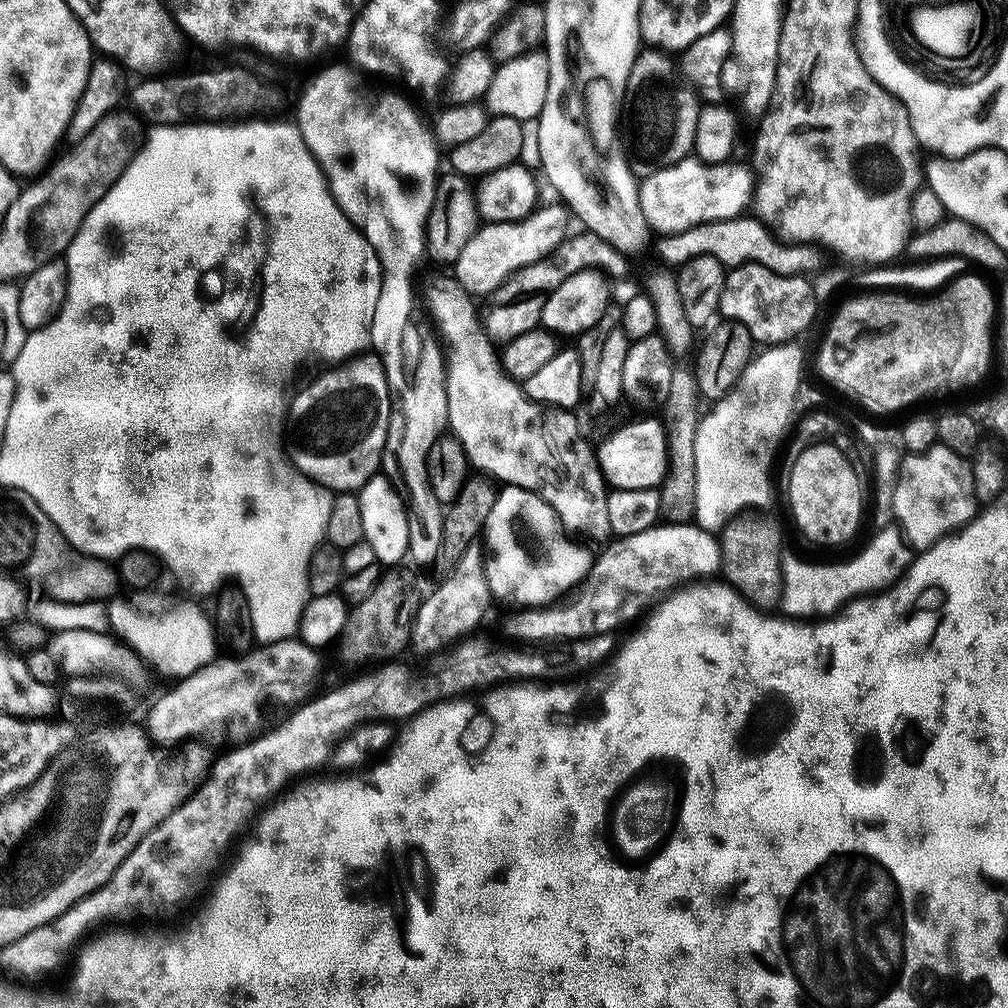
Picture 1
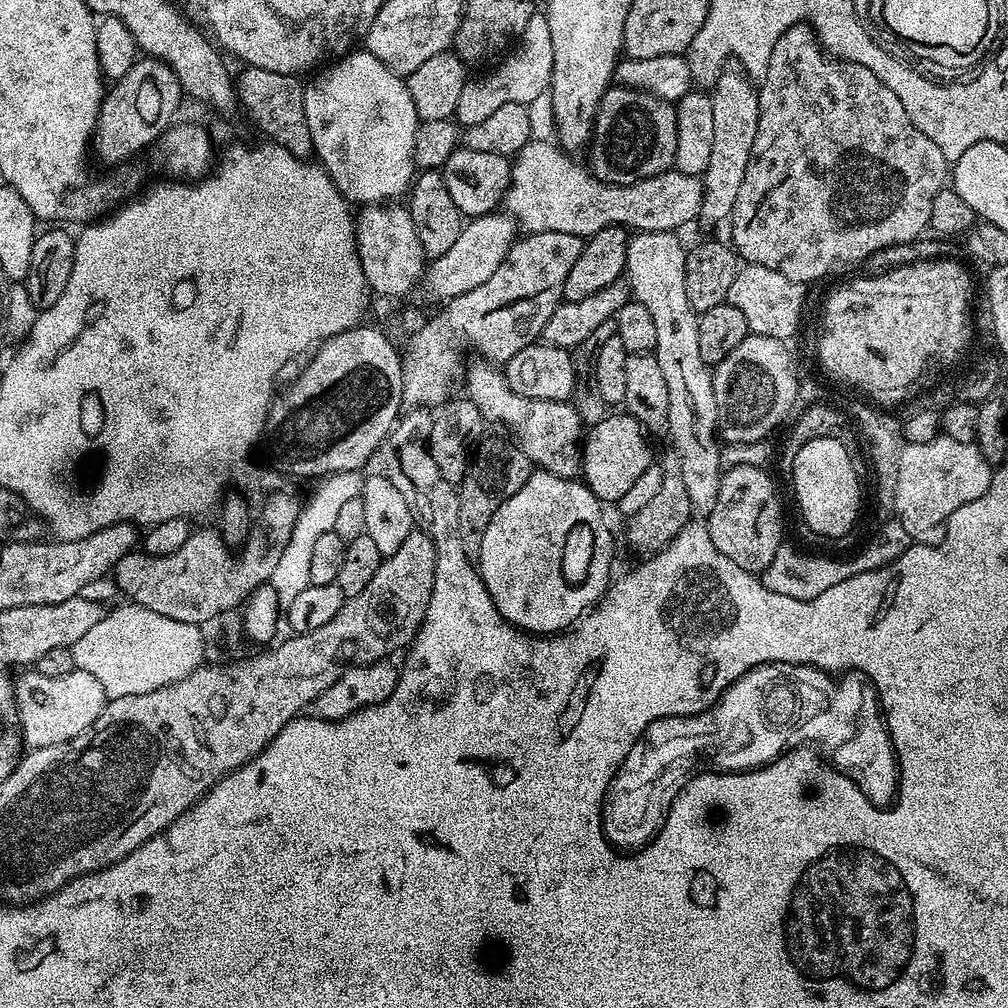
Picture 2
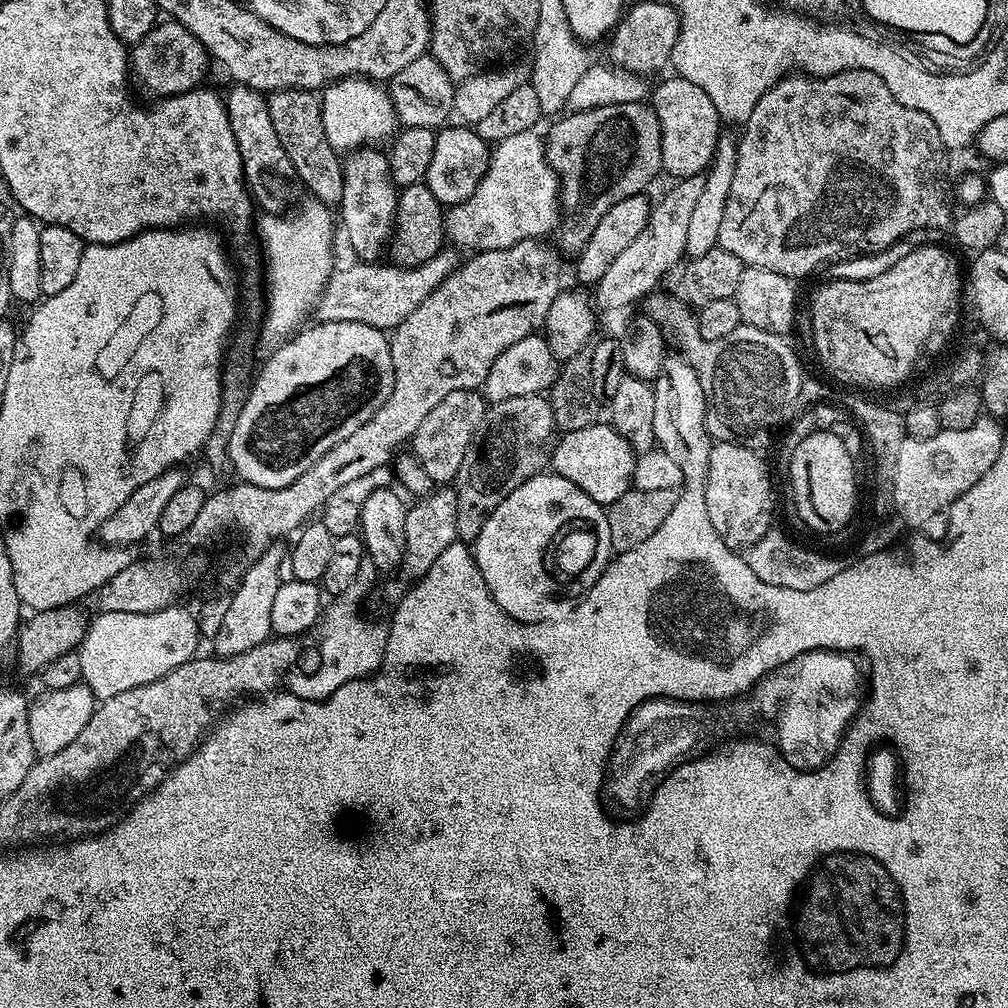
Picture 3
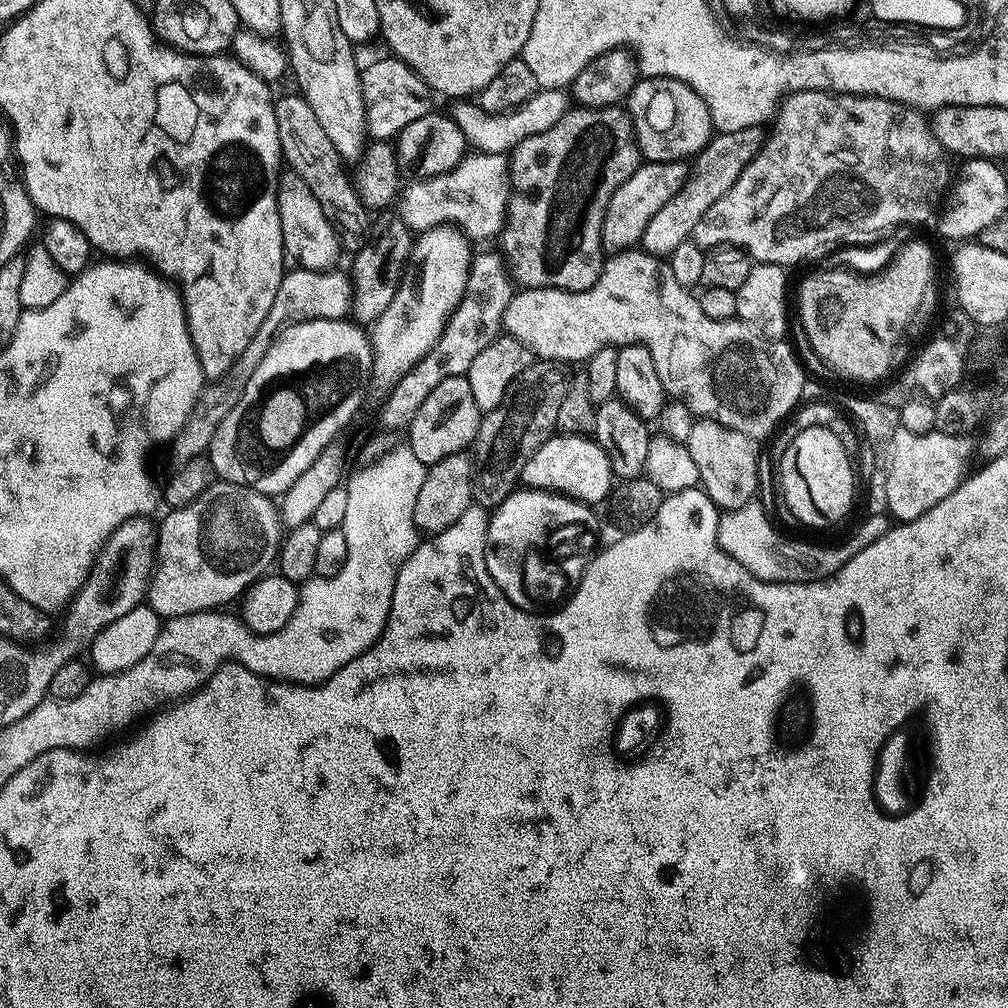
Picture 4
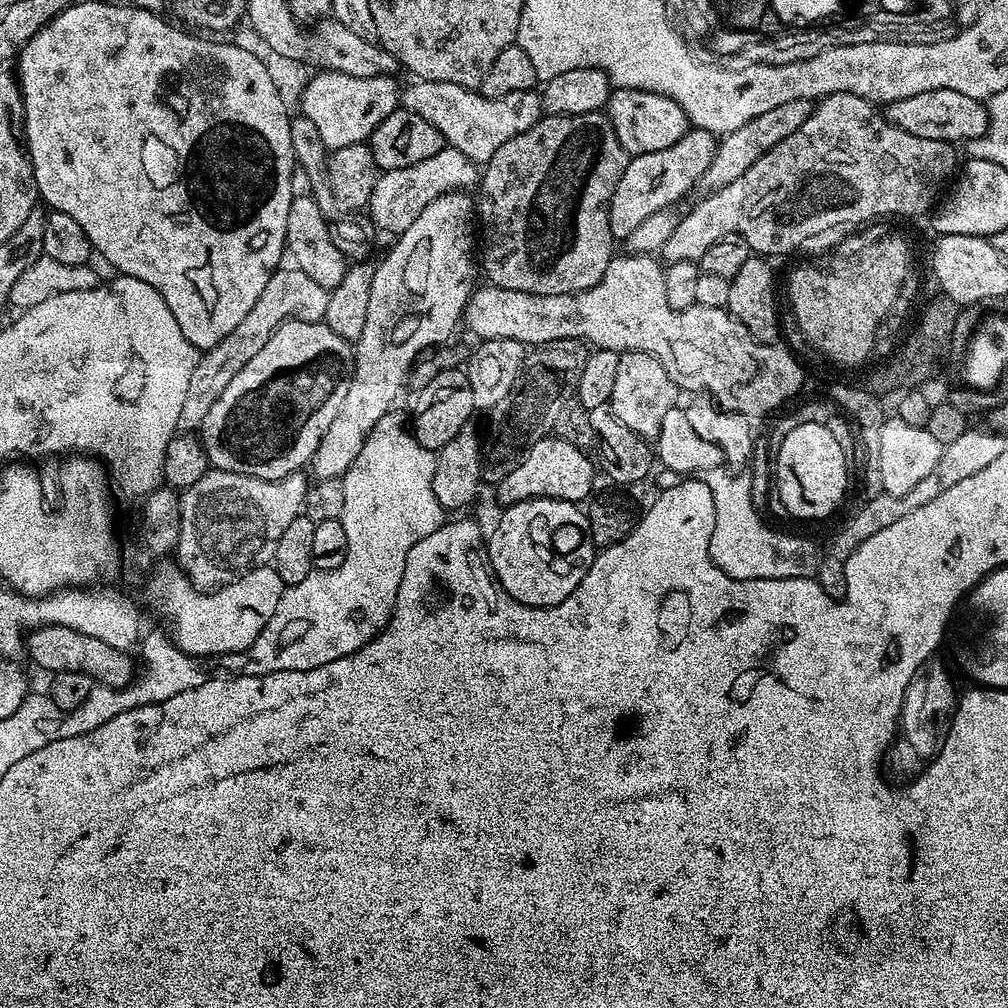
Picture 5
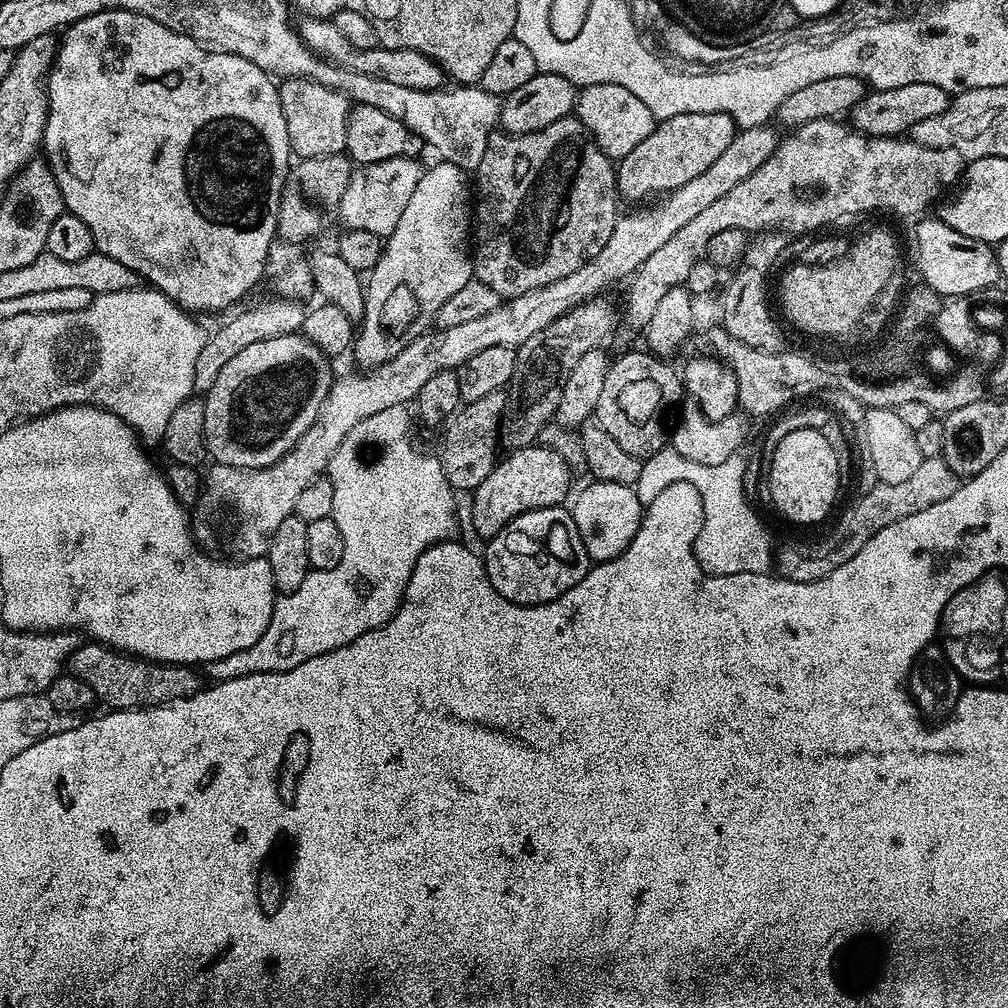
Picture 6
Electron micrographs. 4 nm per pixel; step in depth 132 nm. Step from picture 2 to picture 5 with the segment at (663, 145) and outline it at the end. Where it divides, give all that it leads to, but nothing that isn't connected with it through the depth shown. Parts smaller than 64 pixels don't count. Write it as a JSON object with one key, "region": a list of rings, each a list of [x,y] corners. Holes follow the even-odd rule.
{"region":[[[587,112],[581,116],[554,116],[544,114],[536,124],[530,126],[524,133],[504,142],[493,157],[483,165],[482,175],[478,180],[480,200],[478,196],[478,224],[484,227],[484,260],[482,256],[482,272],[488,275],[487,283],[497,288],[525,292],[526,294],[570,294],[585,292],[592,288],[606,274],[606,266],[610,266],[614,255],[614,238],[610,234],[610,218],[608,207],[612,204],[612,195],[618,186],[618,178],[626,170],[629,162],[628,152],[618,142],[618,134],[614,134],[614,126],[608,121],[607,115],[600,112]]]}

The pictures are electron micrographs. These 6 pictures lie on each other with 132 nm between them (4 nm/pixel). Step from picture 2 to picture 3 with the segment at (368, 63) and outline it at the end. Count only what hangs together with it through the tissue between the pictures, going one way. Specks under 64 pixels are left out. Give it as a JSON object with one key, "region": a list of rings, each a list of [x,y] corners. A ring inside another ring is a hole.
{"region":[[[349,78],[329,84],[320,96],[320,109],[322,126],[326,126],[326,138],[330,146],[341,154],[365,146],[379,145],[379,140],[387,141],[398,128],[392,98],[375,80]]]}

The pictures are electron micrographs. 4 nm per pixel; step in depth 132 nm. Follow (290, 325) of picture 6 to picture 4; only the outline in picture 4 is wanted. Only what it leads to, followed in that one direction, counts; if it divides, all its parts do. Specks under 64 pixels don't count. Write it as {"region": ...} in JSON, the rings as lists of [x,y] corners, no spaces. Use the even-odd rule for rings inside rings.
{"region":[[[299,266],[293,267],[293,269],[293,272],[292,269],[285,271],[282,286],[278,286],[278,295],[274,297],[274,306],[270,306],[270,314],[266,314],[266,322],[262,322],[262,326],[258,326],[258,334],[254,334],[250,346],[241,354],[235,368],[232,369],[230,373],[232,388],[209,387],[203,393],[202,402],[197,404],[193,410],[191,418],[184,423],[180,433],[170,441],[173,465],[185,464],[207,453],[218,426],[222,426],[222,418],[226,418],[226,414],[230,414],[232,407],[238,403],[240,393],[244,391],[250,374],[254,374],[254,370],[258,370],[258,362],[262,362],[266,350],[270,350],[276,337],[289,324],[300,324],[303,320],[343,320],[351,313],[354,287],[351,279],[345,273],[343,276],[340,270],[315,272]]]}

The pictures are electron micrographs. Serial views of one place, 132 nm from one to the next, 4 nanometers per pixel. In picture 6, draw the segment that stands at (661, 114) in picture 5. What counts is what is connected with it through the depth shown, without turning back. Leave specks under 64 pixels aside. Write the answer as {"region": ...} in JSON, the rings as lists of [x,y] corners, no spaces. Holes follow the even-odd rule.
{"region":[[[589,84],[581,87],[576,97],[574,112],[578,119],[586,126],[592,141],[613,162],[619,162],[623,156],[630,154],[630,150],[634,150],[634,146],[640,145],[646,138],[650,138],[650,134],[658,123],[656,116],[650,114],[650,109],[636,95],[630,94],[630,90],[626,90],[626,86],[614,86],[613,84]]]}

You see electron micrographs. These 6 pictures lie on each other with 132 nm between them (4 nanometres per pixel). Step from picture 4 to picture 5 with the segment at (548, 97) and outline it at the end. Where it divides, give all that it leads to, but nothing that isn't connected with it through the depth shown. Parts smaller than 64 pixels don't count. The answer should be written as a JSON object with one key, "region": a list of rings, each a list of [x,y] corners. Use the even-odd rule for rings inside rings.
{"region":[[[419,78],[411,81],[413,84],[409,88],[405,87],[400,94],[400,103],[405,108],[409,108],[414,114],[426,118],[434,130],[442,134],[445,143],[460,153],[465,154],[477,164],[485,164],[493,157],[494,151],[508,142],[510,138],[524,133],[530,126],[537,123],[543,116],[543,97],[539,91],[514,91],[502,99],[488,99],[481,95],[479,91],[462,86],[457,83],[438,82],[437,80],[421,80]]]}

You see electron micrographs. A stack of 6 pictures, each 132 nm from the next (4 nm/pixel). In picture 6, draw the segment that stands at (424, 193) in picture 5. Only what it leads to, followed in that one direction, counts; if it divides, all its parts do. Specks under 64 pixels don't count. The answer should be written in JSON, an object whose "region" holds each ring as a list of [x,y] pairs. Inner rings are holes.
{"region":[[[399,156],[398,158],[386,158],[386,162],[369,164],[353,171],[352,183],[349,184],[346,194],[342,194],[338,213],[339,223],[344,223],[343,227],[348,230],[370,230],[370,234],[387,238],[394,230],[394,226],[398,226],[407,204],[410,203],[410,198],[414,195],[414,190],[418,187],[422,171],[420,162],[419,159],[410,156]]]}

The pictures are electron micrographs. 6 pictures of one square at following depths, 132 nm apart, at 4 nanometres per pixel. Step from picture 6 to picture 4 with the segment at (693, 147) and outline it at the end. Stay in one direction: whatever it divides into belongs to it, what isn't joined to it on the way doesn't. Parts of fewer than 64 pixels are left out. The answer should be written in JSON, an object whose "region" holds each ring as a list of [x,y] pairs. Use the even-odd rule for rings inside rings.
{"region":[[[649,160],[641,163],[640,167],[634,170],[634,174],[630,174],[630,178],[626,178],[626,182],[622,182],[618,190],[614,190],[614,198],[610,198],[610,206],[606,206],[606,218],[602,226],[602,246],[605,253],[615,254],[635,249],[650,218],[654,218],[654,214],[658,214],[658,210],[662,210],[662,206],[666,206],[666,202],[670,202],[674,194],[678,194],[678,190],[686,182],[689,171],[689,165],[682,160]]]}

